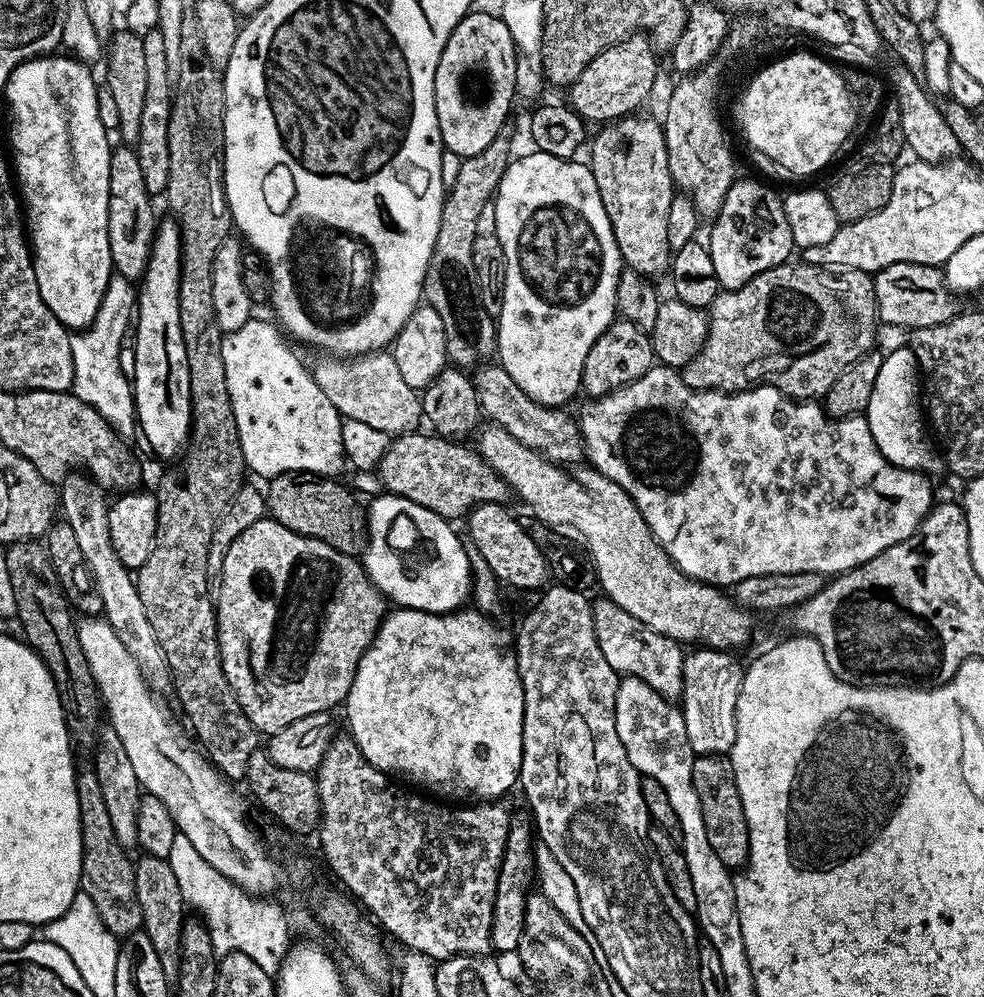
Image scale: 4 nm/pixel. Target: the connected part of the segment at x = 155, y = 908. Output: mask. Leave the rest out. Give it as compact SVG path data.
M141 855L135 861L134 867L134 890L138 894L138 906L142 910L144 919L142 930L154 942L154 951L158 953L158 962L162 962L162 970L166 974L168 981L177 979L180 970L180 951L182 950L182 932L186 921L186 905L182 898L182 890L178 887L178 877L174 875L174 870L170 870L167 860L154 858L153 856Z

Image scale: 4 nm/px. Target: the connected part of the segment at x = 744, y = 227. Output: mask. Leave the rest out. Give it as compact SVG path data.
M738 178L730 186L726 198L722 202L722 210L711 221L712 233L706 239L706 247L710 254L710 262L714 262L716 277L721 289L741 288L750 278L762 274L779 264L789 263L791 252L794 252L790 222L786 222L786 210L781 193L776 193L768 184L760 180L744 180Z

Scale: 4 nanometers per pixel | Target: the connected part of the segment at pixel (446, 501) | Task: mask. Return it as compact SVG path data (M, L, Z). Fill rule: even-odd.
M424 430L406 432L402 436L395 437L388 445L378 465L380 480L385 484L383 487L387 491L402 498L410 498L410 502L418 502L418 506L426 506L426 510L434 510L434 514L443 516L449 522L456 522L459 516L460 519L467 517L468 513L480 504L509 503L510 489L507 482L484 461L479 451L472 449L471 452L470 449L460 445L463 443L425 432Z

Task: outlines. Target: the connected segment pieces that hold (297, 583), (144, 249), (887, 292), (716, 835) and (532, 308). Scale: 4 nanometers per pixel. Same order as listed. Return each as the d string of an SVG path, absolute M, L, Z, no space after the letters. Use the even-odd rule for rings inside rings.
M271 518L254 522L250 530L242 530L242 534L238 534L234 542L230 542L230 550L226 550L226 558L222 562L222 582L220 592L214 598L214 607L216 637L220 643L220 661L222 670L226 674L226 682L230 682L230 690L234 690L246 718L250 718L250 722L260 734L280 731L283 727L290 726L292 722L297 722L298 718L305 718L307 715L319 712L331 713L335 704L343 705L347 701L352 679L358 670L358 662L362 654L366 654L366 650L372 645L376 631L390 611L389 601L380 593L378 586L370 582L363 563L357 557L342 554L334 550L334 546L326 546L326 542L318 538L310 538L294 530L286 530L286 526Z
M118 146L112 148L110 158L110 198L108 199L108 237L110 238L110 258L117 273L133 282L144 275L152 243L156 237L158 215L152 209L153 197L148 195L146 181L138 163L135 147Z
M892 263L873 275L877 319L907 330L938 326L958 315L953 293L945 287L939 267L930 264Z
M727 755L696 756L692 762L692 781L694 794L698 794L698 806L702 806L702 823L706 825L710 850L718 854L729 870L743 869L750 860L750 829L746 826L746 814L742 810L731 759Z
M532 150L529 156L513 159L512 163L508 165L506 174L502 178L500 187L496 189L495 199L498 201L497 212L497 230L496 237L500 240L502 246L502 254L506 254L506 266L504 267L504 301L502 302L502 310L498 317L496 326L496 351L498 353L499 367L506 370L506 374L510 374L510 378L514 378L514 382L518 382L518 386L522 386L522 390L526 390L528 397L536 404L543 404L545 408L560 408L564 403L571 398L575 392L581 391L580 379L582 378L582 366L586 362L586 354L590 354L590 346L594 346L594 342L598 342L600 335L612 325L612 321L617 319L618 313L616 310L616 291L618 290L618 282L620 281L620 273L622 271L622 261L620 258L620 251L618 250L618 242L614 238L614 230L610 226L610 218L606 218L606 206L602 206L602 194L598 194L598 182L594 178L591 167L587 163L579 164L579 159L573 158L570 160L563 160L554 154L546 154L539 150Z

